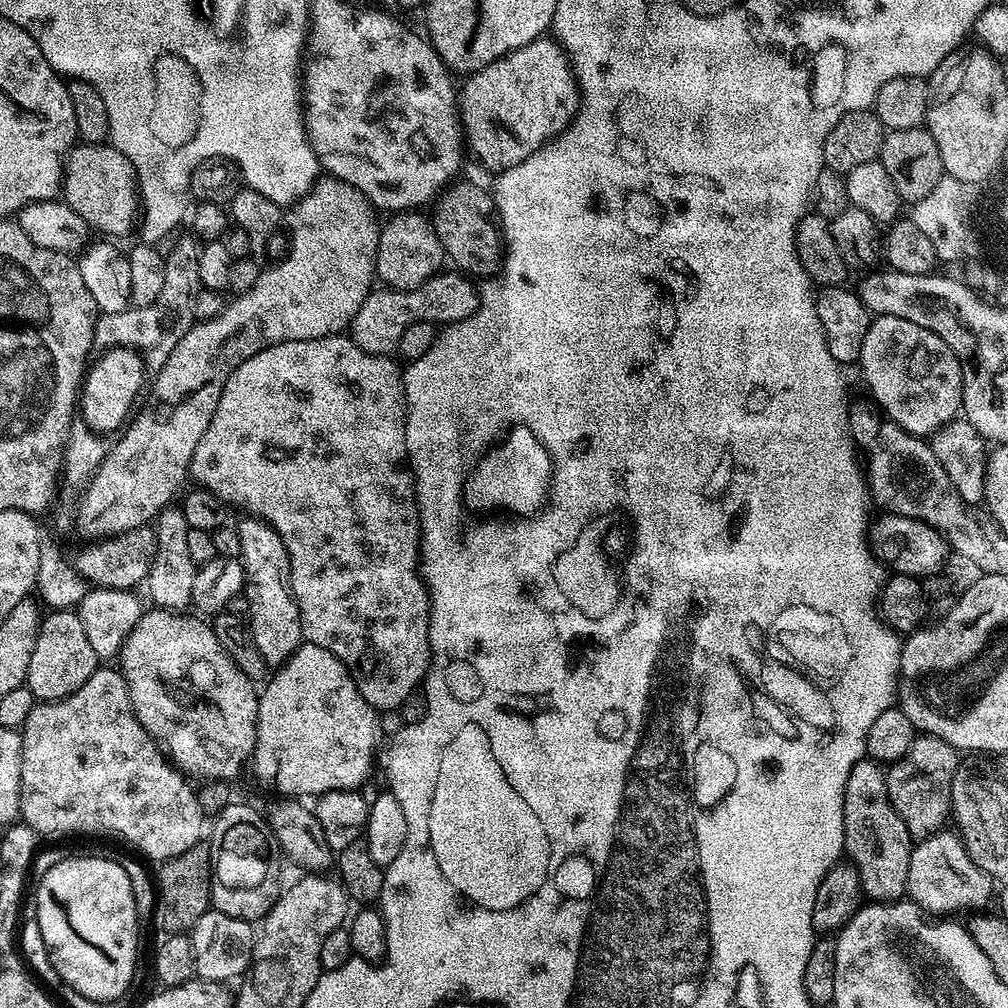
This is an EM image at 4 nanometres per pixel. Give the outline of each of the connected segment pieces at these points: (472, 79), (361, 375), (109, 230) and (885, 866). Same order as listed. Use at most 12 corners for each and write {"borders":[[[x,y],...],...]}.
{"borders":[[[541,38],[471,73],[458,120],[492,171],[526,162],[580,107]],[[291,340],[188,471],[377,713],[432,665],[391,355]],[[77,143],[62,199],[105,237],[135,229],[136,171],[111,143]],[[885,769],[850,770],[844,851],[869,901],[905,899],[914,841]]]}

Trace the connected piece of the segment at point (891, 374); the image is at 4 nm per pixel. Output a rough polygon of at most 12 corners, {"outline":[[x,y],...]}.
{"outline":[[876,316],[858,369],[891,423],[957,419],[960,359],[930,330]]}

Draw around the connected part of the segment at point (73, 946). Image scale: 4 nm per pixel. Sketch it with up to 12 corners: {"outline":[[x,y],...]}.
{"outline":[[119,859],[50,865],[34,911],[61,981],[120,1000],[140,924]]}

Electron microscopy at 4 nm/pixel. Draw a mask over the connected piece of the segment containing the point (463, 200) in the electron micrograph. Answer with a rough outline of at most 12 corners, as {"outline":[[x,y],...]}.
{"outline":[[447,185],[432,229],[469,277],[502,268],[491,191]]}

